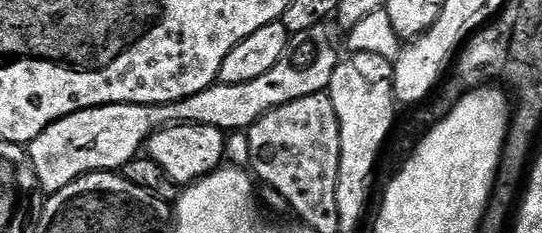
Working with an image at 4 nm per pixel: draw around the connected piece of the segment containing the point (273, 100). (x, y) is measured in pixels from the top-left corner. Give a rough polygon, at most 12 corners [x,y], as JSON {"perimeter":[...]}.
{"perimeter":[[322,45],[248,83],[176,103],[101,105],[28,146],[43,194],[122,170],[167,125],[249,131],[276,107],[326,93]]}

